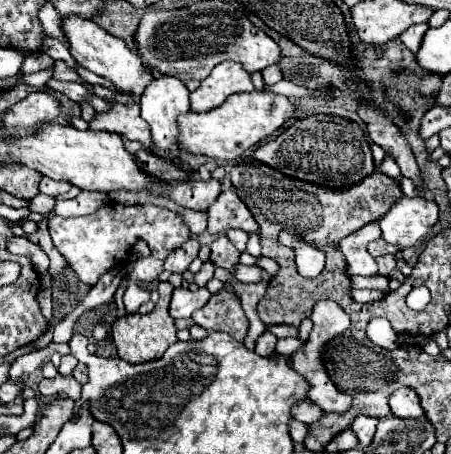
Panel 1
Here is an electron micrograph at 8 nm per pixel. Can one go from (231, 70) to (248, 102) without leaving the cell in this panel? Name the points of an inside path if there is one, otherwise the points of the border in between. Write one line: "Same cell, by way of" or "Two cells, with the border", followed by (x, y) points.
Two cells, with the border (190, 110), (196, 112), (210, 111), (223, 105), (235, 93), (255, 90)

